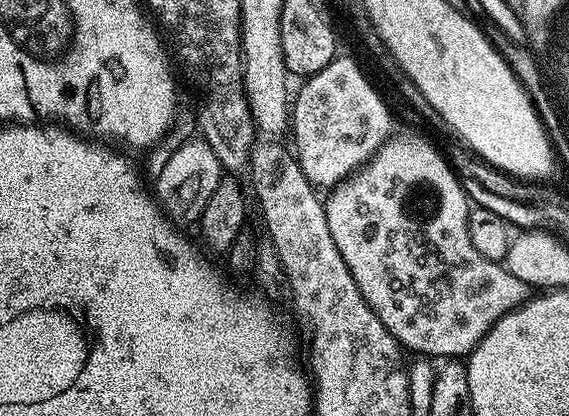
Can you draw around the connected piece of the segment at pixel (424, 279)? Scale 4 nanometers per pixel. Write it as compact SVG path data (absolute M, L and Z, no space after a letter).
M396 134L385 141L383 147L372 156L367 164L354 172L347 180L337 184L324 200L326 222L330 226L330 234L334 237L334 246L338 246L338 254L342 254L342 262L346 262L354 282L358 282L358 290L362 290L362 296L366 298L366 302L378 314L378 318L382 318L382 324L390 330L390 334L394 334L394 338L401 346L409 353L410 351L416 352L412 354L423 354L428 358L433 358L432 356L467 357L476 349L482 337L505 314L519 307L530 296L530 285L514 278L514 274L510 274L503 263L486 258L478 254L478 250L474 250L474 242L470 242L470 230L468 229L470 201L464 193L461 177L454 171L453 165L449 162L448 164L436 153L435 146L427 144L422 137Z

